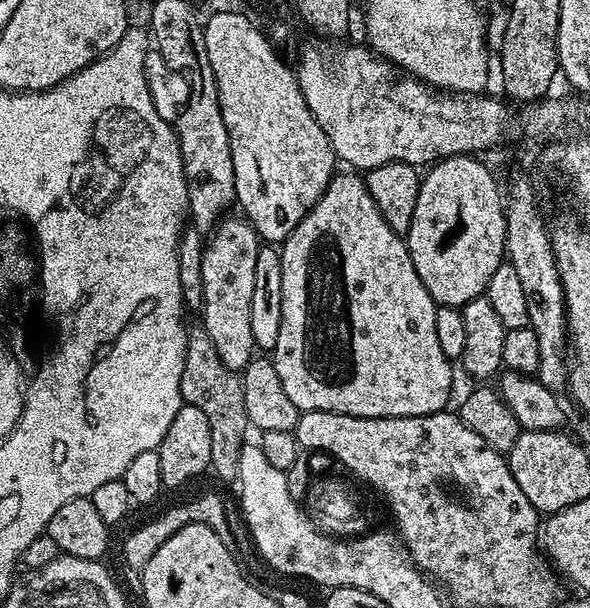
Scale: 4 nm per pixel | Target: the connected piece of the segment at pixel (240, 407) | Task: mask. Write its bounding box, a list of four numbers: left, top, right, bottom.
[180,325,250,480]

